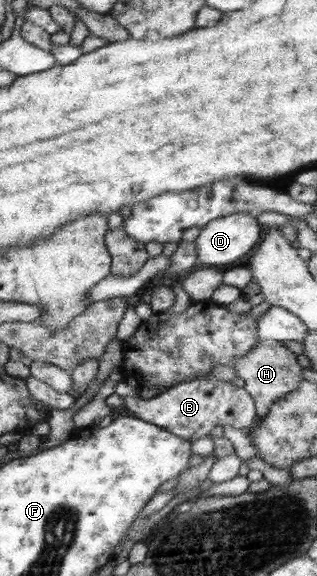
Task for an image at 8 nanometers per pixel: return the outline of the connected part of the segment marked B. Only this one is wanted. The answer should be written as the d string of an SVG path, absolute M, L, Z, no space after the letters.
M213 376L175 384L149 399L139 397L139 389L134 386L132 380L121 380L113 389L114 393L123 398L124 406L131 417L154 423L178 435L178 438L191 441L208 436L208 433L217 426L222 429L232 427L240 430L257 422L256 403L253 397L243 387L218 380Z

